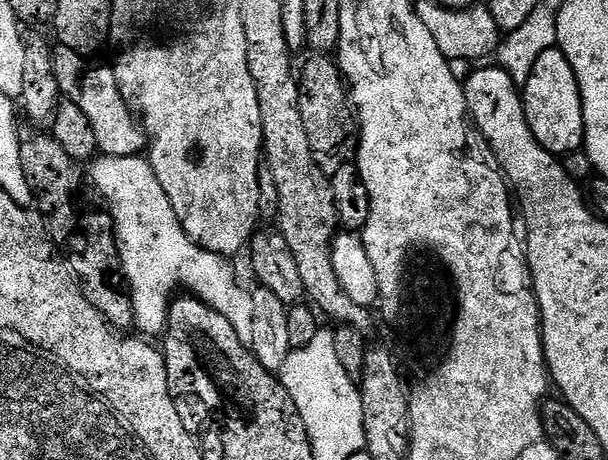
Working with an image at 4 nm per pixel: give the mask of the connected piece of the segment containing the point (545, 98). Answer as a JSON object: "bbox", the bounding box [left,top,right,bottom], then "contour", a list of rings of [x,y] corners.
{"bbox":[522,48,584,156],"contour":[[[559,48],[547,50],[538,56],[534,72],[530,72],[530,80],[526,80],[522,88],[522,97],[528,127],[542,148],[554,155],[563,156],[573,154],[583,147],[584,113],[580,85],[574,76],[574,68],[570,68],[570,60],[566,60]]]}

